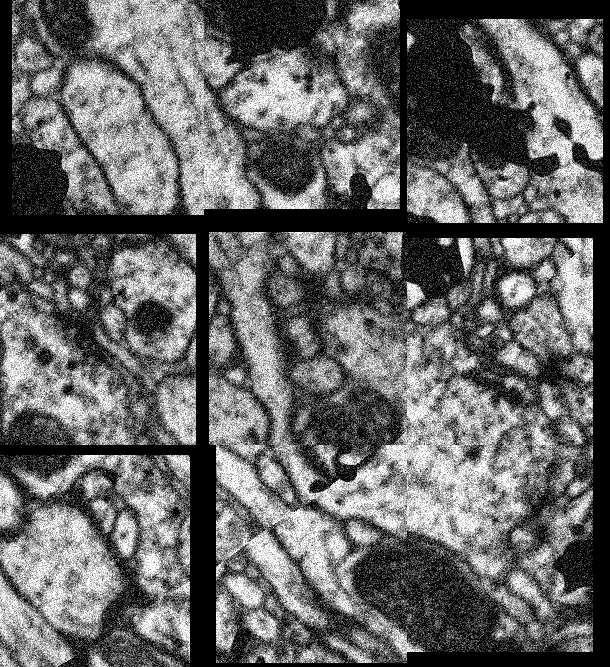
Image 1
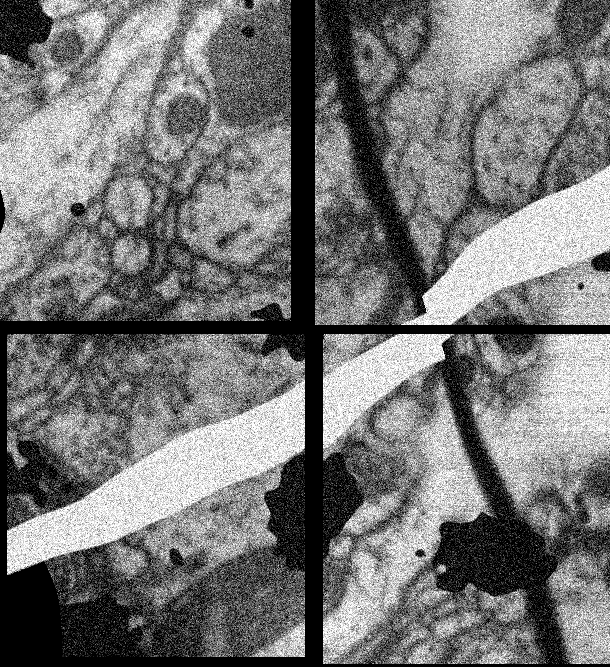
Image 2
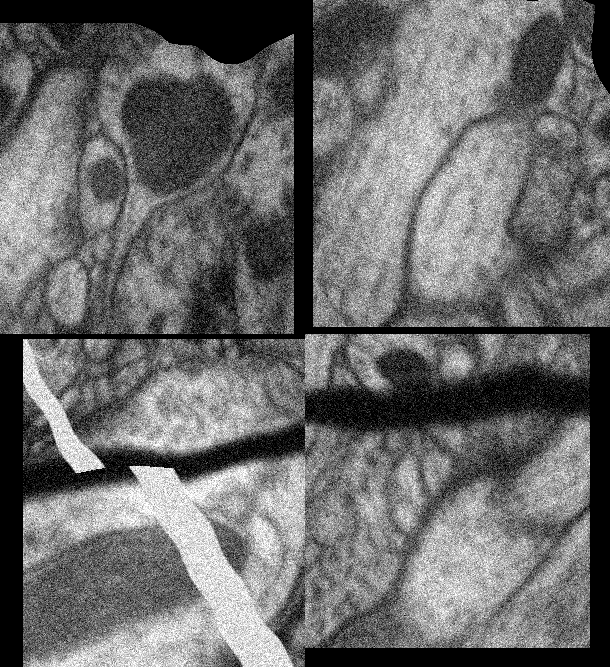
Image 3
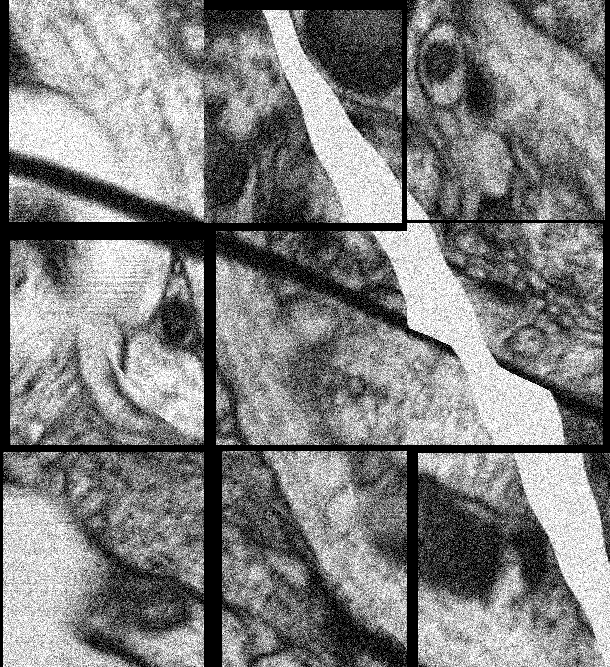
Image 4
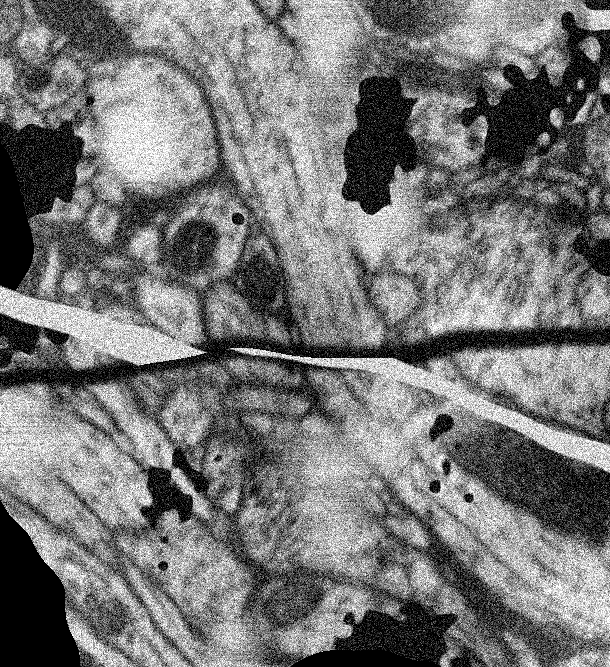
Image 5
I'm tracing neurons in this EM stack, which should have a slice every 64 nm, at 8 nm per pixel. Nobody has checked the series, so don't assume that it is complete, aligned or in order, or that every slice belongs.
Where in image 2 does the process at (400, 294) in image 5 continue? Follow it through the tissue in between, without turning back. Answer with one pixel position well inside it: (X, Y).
(397, 422)

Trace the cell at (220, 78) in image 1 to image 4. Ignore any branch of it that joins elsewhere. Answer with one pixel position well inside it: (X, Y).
(197, 35)

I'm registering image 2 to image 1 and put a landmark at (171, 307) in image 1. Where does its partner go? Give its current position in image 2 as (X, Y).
(490, 317)

